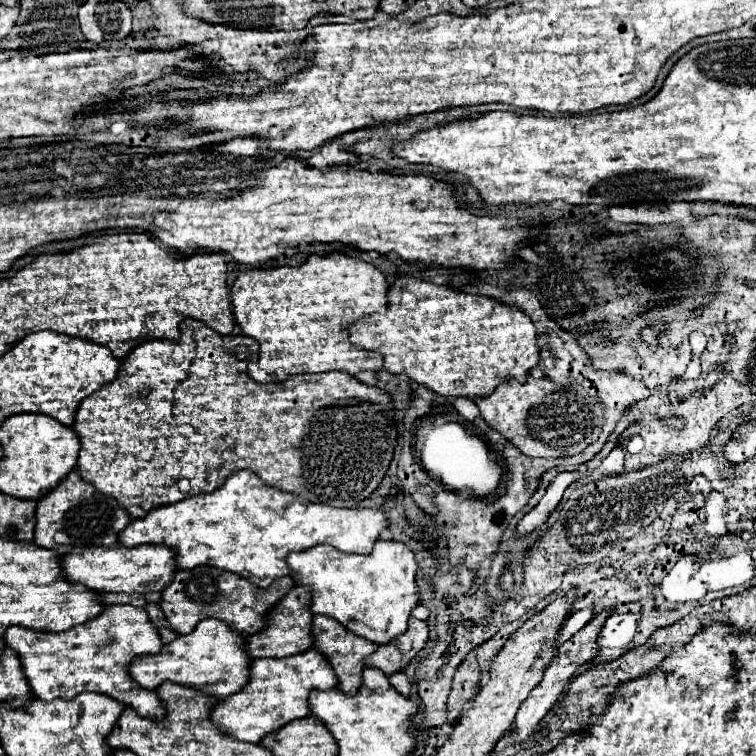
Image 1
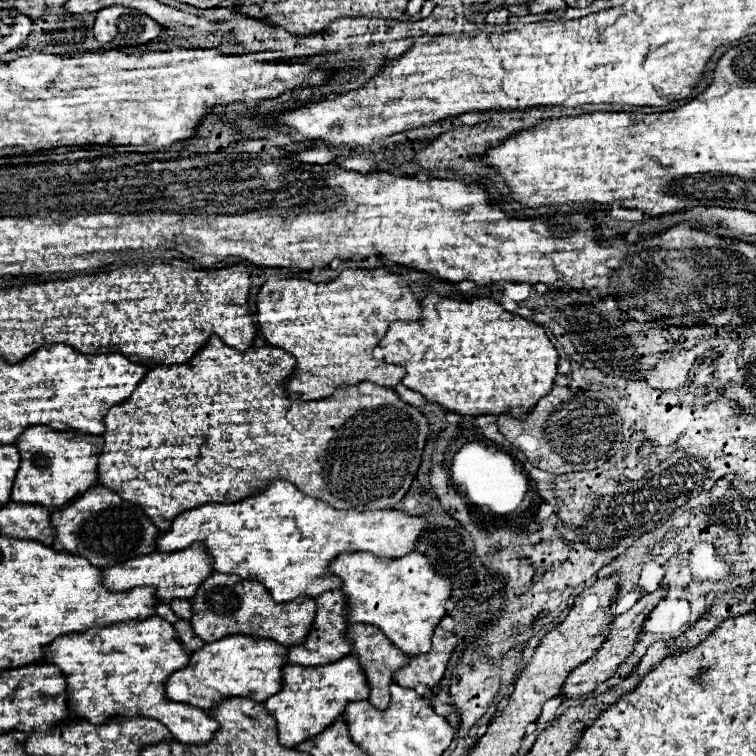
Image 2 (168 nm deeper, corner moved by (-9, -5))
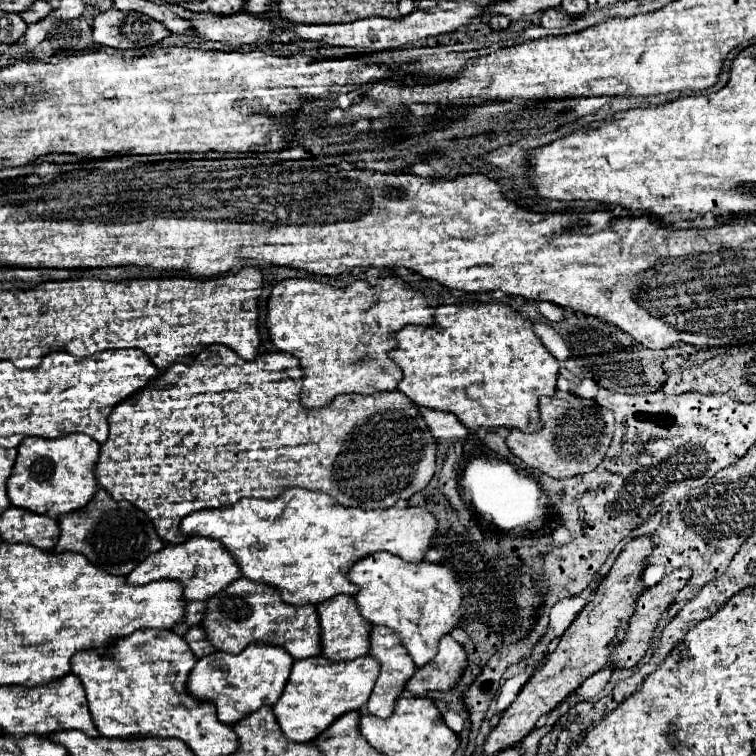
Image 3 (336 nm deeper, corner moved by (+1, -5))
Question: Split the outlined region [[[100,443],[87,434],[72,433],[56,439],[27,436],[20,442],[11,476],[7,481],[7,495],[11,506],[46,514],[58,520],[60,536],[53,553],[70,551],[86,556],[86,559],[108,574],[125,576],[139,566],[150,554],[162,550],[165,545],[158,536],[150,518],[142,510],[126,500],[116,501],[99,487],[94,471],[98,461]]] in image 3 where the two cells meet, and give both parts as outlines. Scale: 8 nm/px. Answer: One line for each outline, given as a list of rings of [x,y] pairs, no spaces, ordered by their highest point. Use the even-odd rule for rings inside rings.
[[[82,433],[56,439],[27,436],[18,445],[18,457],[7,481],[11,506],[56,519],[83,508],[99,489],[94,475],[99,449],[99,442]]]
[[[99,487],[86,506],[59,516],[60,536],[53,553],[70,551],[86,556],[86,559],[108,574],[125,576],[139,566],[150,554],[162,550],[165,545],[158,536],[150,518],[142,510],[126,500],[116,501]]]

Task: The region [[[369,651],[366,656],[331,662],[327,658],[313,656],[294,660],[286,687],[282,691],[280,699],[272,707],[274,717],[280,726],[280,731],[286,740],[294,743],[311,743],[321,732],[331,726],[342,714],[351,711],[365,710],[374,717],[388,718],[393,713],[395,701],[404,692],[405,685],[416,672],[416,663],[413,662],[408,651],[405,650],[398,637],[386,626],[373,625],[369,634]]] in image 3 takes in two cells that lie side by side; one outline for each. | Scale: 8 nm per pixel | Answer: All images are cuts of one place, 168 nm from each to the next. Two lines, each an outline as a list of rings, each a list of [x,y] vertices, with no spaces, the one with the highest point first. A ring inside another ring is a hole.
[[[373,625],[370,629],[369,641],[370,646],[367,656],[378,661],[379,673],[364,710],[369,714],[373,714],[374,717],[388,718],[393,713],[395,701],[404,692],[405,685],[413,677],[417,667],[408,651],[402,646],[400,637],[390,628]]]
[[[320,655],[300,660],[295,659],[280,699],[274,706],[271,706],[282,735],[290,742],[311,743],[311,740],[314,740],[328,726],[331,726],[338,717],[342,717],[342,714],[364,710],[365,704],[374,689],[376,679],[378,679],[378,673],[378,661],[367,655],[342,662],[331,662],[327,658],[321,658]]]

